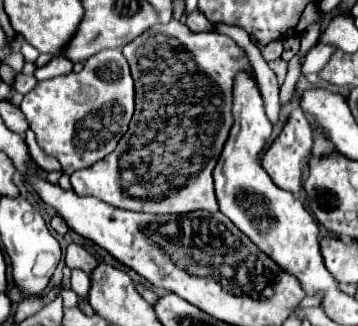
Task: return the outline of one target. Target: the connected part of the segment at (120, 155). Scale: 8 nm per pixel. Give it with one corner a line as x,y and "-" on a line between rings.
179,20
153,26
123,48
135,80
135,114
117,148
89,168
71,174
71,186
79,196
95,196
115,208
149,214
187,214
195,210
215,212
211,172
227,140
231,118
231,86
237,72
249,68
245,52
225,34
191,32

